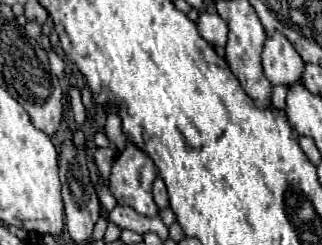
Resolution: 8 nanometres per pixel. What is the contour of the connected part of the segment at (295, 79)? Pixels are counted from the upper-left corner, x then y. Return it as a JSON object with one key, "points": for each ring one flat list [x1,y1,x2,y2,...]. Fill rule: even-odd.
{"points":[[274,32,272,36,266,38,262,52,262,66,272,86,282,84,288,88,292,84,302,84,302,72,306,68,304,60,300,60,300,54,280,32]]}

